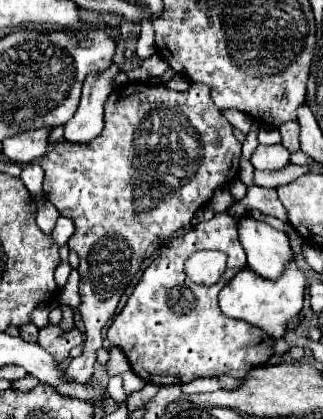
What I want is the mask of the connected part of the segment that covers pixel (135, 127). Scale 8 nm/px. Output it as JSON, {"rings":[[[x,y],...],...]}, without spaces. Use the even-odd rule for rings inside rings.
{"rings":[[[126,82],[122,86],[116,86],[114,92],[110,94],[110,98],[104,104],[104,116],[106,116],[106,126],[102,130],[102,134],[98,138],[94,138],[88,144],[72,144],[72,142],[58,142],[52,152],[44,154],[38,164],[44,168],[46,176],[44,176],[44,196],[58,208],[58,212],[62,216],[68,216],[74,220],[76,224],[76,232],[74,236],[68,240],[68,248],[74,250],[80,256],[80,296],[82,296],[82,304],[80,304],[80,316],[84,318],[86,324],[86,342],[84,342],[84,352],[80,358],[72,358],[66,372],[64,372],[64,380],[66,382],[76,382],[76,384],[88,384],[92,374],[94,374],[94,364],[96,364],[96,352],[98,348],[102,348],[102,328],[112,320],[116,306],[126,290],[126,286],[130,284],[130,280],[134,278],[134,274],[140,270],[142,260],[146,260],[148,256],[152,256],[156,252],[156,248],[166,242],[174,232],[184,230],[184,226],[190,224],[190,220],[194,218],[194,214],[198,212],[198,208],[202,208],[206,202],[210,202],[210,198],[214,196],[214,192],[220,186],[226,186],[228,182],[232,182],[238,174],[238,158],[240,158],[240,148],[242,144],[234,138],[234,126],[230,126],[230,122],[226,122],[224,114],[214,106],[212,98],[210,98],[210,86],[206,84],[192,84],[186,92],[176,92],[176,100],[174,100],[174,90],[162,86],[162,84],[148,84],[148,82]],[[166,166],[186,166],[186,178],[172,178],[176,174],[170,174]]]}

